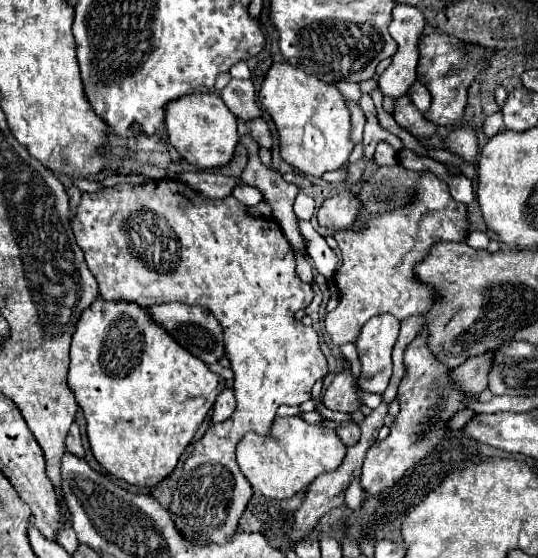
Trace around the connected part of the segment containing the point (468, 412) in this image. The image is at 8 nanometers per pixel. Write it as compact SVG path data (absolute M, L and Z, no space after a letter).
M464 409L462 413L454 415L454 419L452 419L452 423L450 423L450 425L452 425L452 431L462 429L462 427L464 427L464 425L466 425L466 423L468 423L468 421L474 417L474 415L476 415L476 413L474 413L472 409Z

